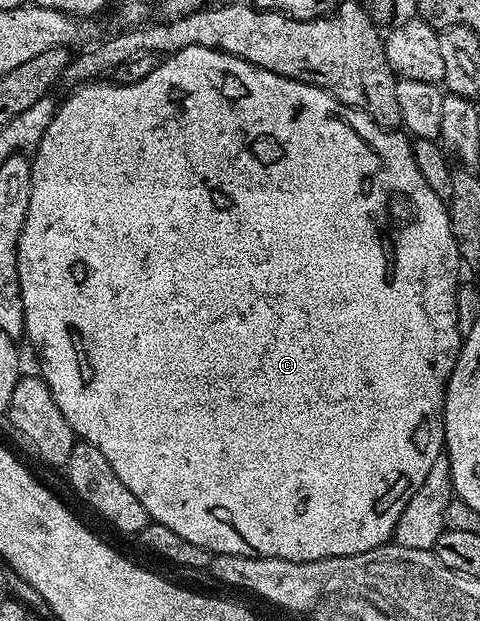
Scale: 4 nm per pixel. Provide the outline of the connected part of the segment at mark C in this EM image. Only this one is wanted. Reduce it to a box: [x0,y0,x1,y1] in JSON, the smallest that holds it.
[16,45,462,561]

